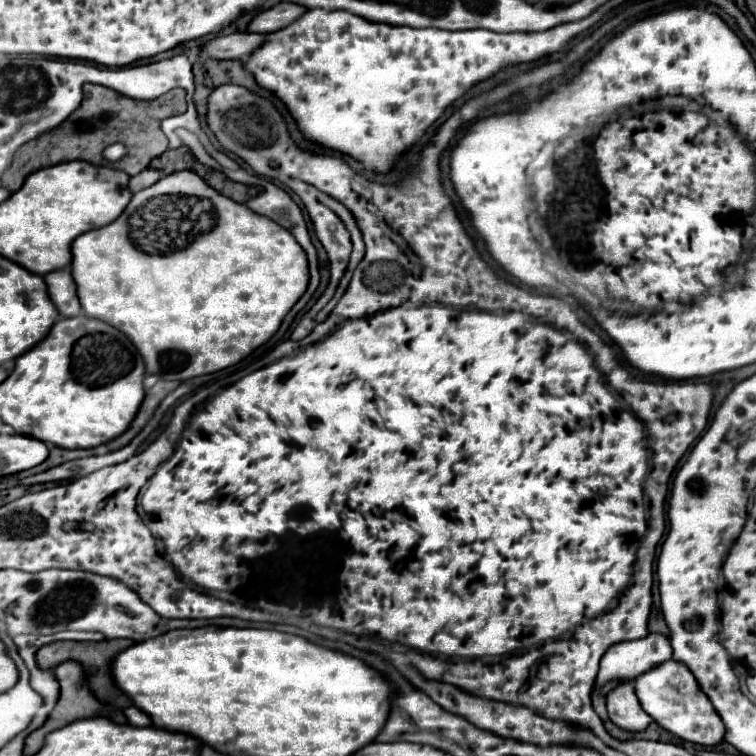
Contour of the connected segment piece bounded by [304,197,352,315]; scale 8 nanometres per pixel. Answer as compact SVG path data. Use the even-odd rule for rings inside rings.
M308 197L308 201L304 205L308 209L314 233L318 237L318 241L324 245L324 249L328 253L328 261L330 261L328 287L322 293L322 297L316 301L316 305L306 313L306 315L316 315L332 299L332 295L336 291L336 283L340 281L340 275L344 275L344 271L346 271L352 243L348 239L348 231L344 231L344 225L340 223L340 219L336 215L332 215L332 211L328 211L328 207L324 207L322 203L316 203L316 199L312 199L312 197Z

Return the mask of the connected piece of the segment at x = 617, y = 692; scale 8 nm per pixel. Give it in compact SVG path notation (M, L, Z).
M624 681L612 693L608 693L606 705L610 721L624 731L638 733L652 723L652 717L648 717L642 705L638 703L632 681Z

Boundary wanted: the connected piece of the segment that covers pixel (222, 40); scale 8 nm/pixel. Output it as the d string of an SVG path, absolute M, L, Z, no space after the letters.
M232 33L232 35L222 35L214 37L206 43L202 43L202 51L208 57L216 59L240 59L244 61L250 51L256 51L266 35L254 35L254 33Z

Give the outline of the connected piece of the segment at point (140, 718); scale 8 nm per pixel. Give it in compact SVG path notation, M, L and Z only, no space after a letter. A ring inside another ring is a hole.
M136 707L124 709L124 715L128 719L128 725L132 725L132 727L148 727L150 725L150 717L146 713L142 713L140 709L136 709Z

